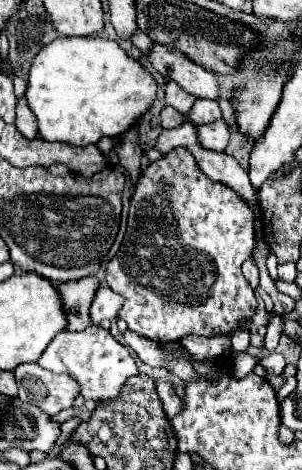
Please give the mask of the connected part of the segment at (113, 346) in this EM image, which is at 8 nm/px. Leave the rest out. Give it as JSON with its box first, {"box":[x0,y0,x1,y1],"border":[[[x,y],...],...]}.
{"box":[36,325,138,407],"border":[[[90,325],[88,331],[84,333],[70,333],[62,331],[52,339],[52,343],[46,347],[42,357],[36,361],[42,369],[48,369],[52,373],[68,373],[70,377],[78,379],[80,383],[80,393],[86,401],[94,401],[96,407],[100,403],[116,401],[120,397],[120,391],[124,383],[132,377],[138,375],[138,367],[130,355],[130,351],[118,343],[110,331],[102,327]]]}

